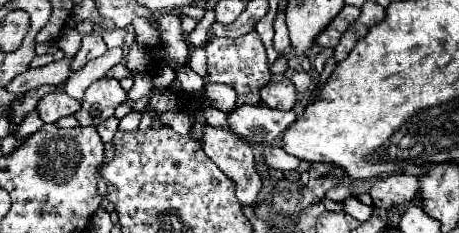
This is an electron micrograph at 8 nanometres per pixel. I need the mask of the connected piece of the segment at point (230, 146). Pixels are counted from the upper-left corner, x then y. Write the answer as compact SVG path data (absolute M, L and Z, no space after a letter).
M207 125L203 151L229 179L235 181L239 203L253 205L261 191L261 177L255 171L251 145L241 143L239 137L227 129L213 129Z

